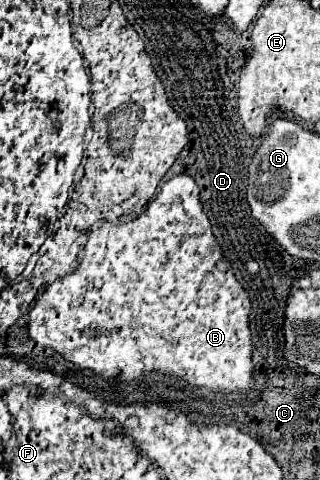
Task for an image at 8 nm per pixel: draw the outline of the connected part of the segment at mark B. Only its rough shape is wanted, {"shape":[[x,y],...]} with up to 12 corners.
{"shape":[[191,174],[89,234],[31,340],[253,388],[251,298]]}

